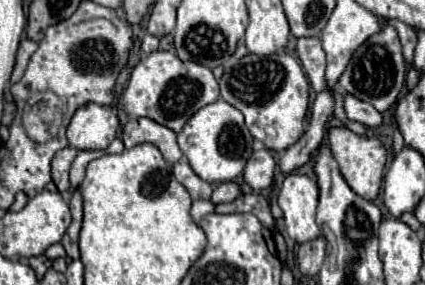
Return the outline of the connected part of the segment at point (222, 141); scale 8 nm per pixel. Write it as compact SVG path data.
M218 98L214 104L198 110L178 134L178 146L186 156L192 170L210 184L230 182L238 178L252 154L252 136L244 124L244 116L230 106L226 100Z

